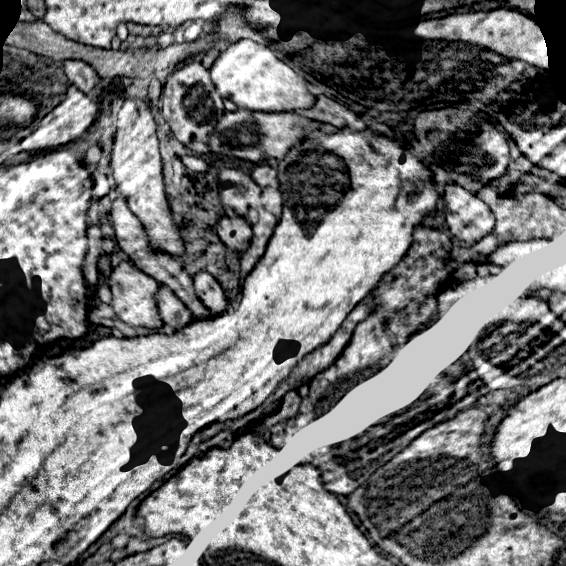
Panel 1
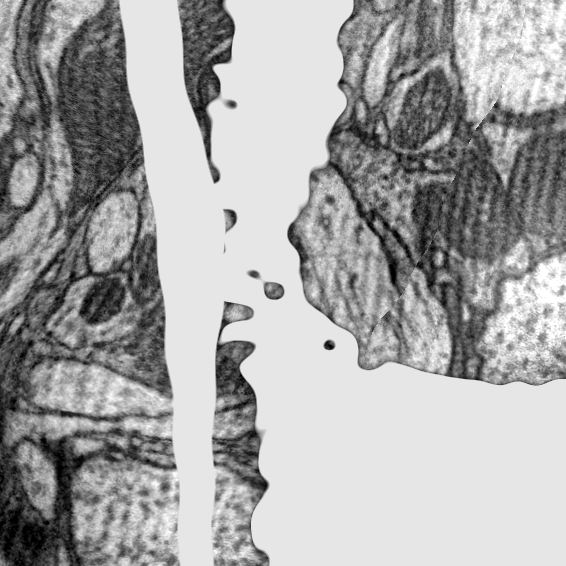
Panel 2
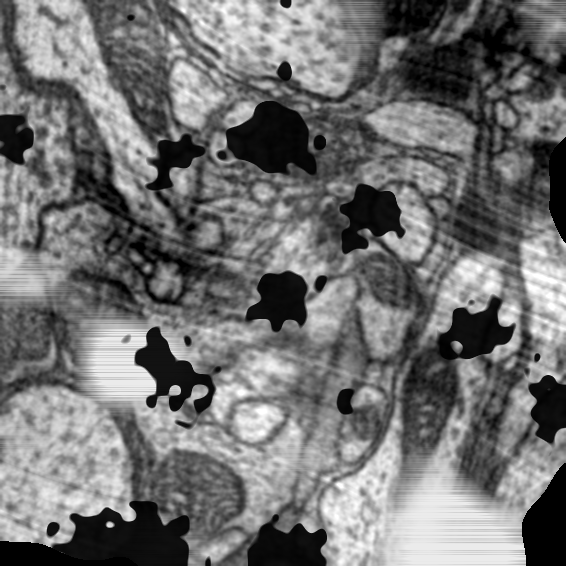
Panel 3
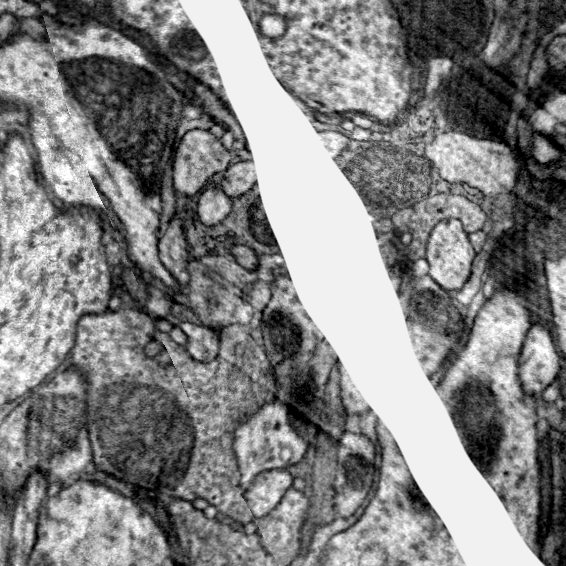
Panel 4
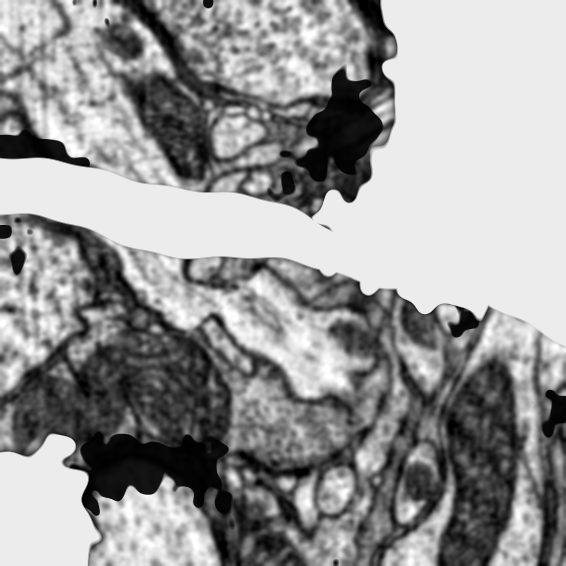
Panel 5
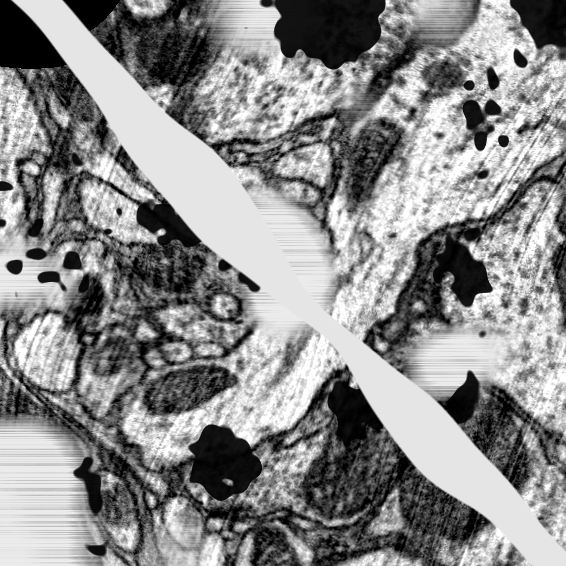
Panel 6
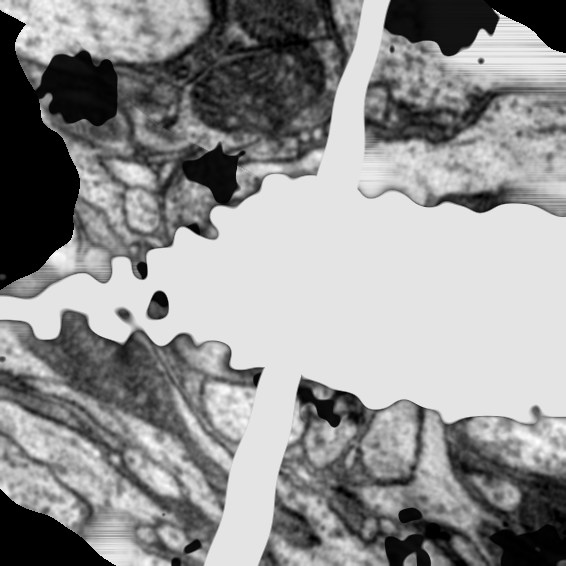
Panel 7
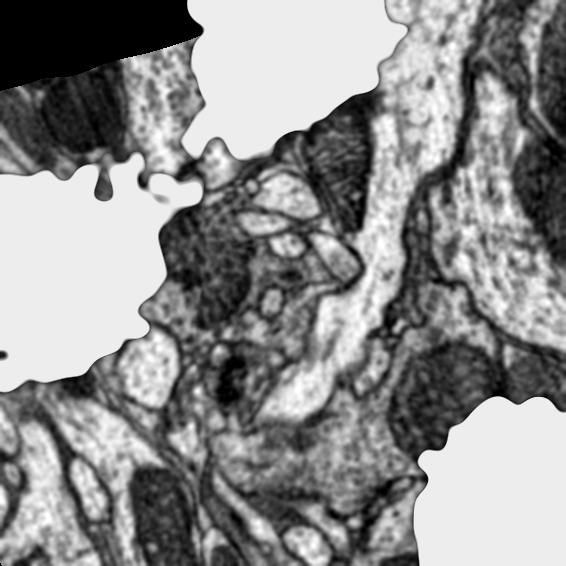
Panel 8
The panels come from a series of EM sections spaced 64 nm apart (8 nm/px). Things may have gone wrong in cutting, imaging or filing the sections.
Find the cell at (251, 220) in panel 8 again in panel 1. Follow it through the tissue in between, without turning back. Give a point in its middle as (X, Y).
(175, 312)

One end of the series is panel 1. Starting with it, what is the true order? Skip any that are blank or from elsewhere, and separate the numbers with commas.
1, 2, 6, 7, 5, 8, 3, 4

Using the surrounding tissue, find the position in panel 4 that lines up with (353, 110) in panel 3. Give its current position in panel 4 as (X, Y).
(412, 141)

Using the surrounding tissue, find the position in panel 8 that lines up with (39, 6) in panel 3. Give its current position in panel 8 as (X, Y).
(433, 84)

